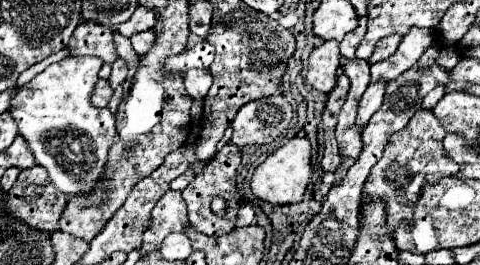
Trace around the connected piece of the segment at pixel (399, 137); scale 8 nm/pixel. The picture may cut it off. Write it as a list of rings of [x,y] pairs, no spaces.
[[[417,111],[401,131],[389,137],[383,157],[371,169],[367,183],[363,187],[361,205],[371,199],[383,201],[383,205],[387,207],[389,235],[395,233],[395,227],[399,223],[411,223],[411,211],[415,207],[415,199],[419,197],[419,191],[425,187],[425,183],[437,185],[439,179],[455,175],[455,171],[459,171],[459,165],[455,165],[443,153],[443,137],[445,129],[441,127],[435,115],[431,111]]]

